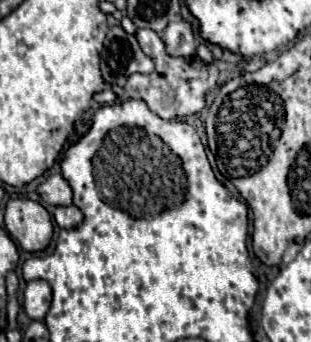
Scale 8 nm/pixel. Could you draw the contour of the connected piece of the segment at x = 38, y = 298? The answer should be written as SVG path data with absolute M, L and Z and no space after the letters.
M45 280L27 282L23 308L31 320L43 320L51 306L51 286Z

